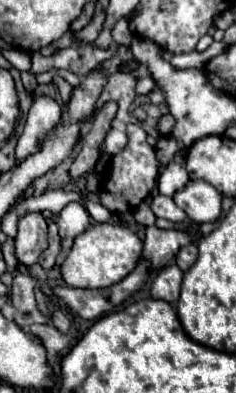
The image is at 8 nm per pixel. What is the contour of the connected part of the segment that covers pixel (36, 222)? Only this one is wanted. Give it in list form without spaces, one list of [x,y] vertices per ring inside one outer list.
[[[28,211],[18,221],[18,235],[16,235],[16,257],[24,265],[34,265],[40,253],[48,247],[46,243],[46,219],[40,211]]]

